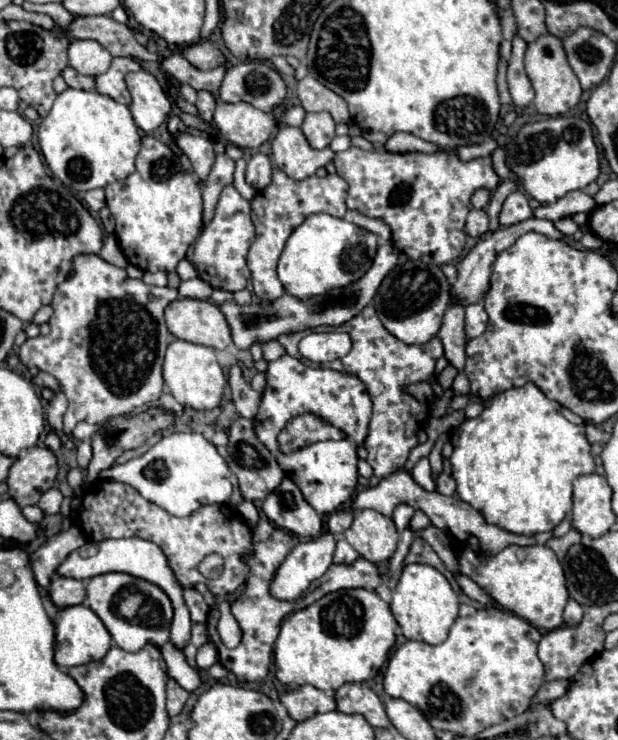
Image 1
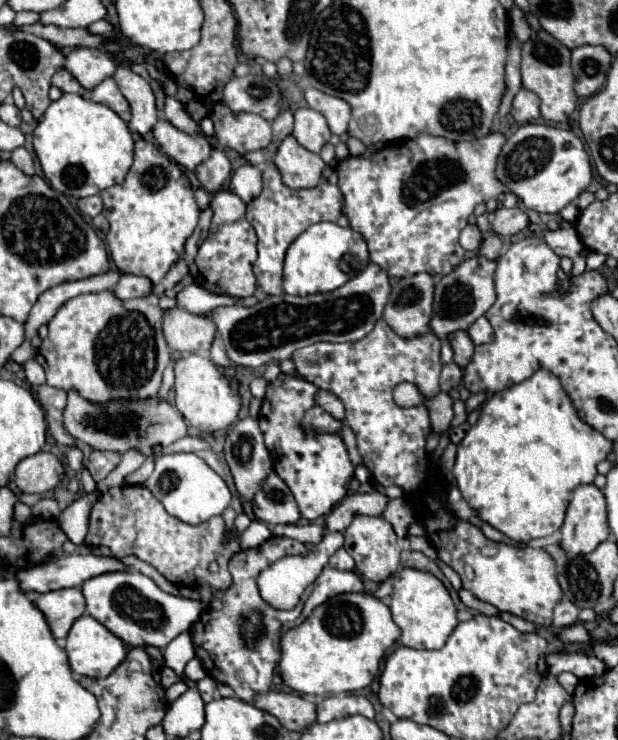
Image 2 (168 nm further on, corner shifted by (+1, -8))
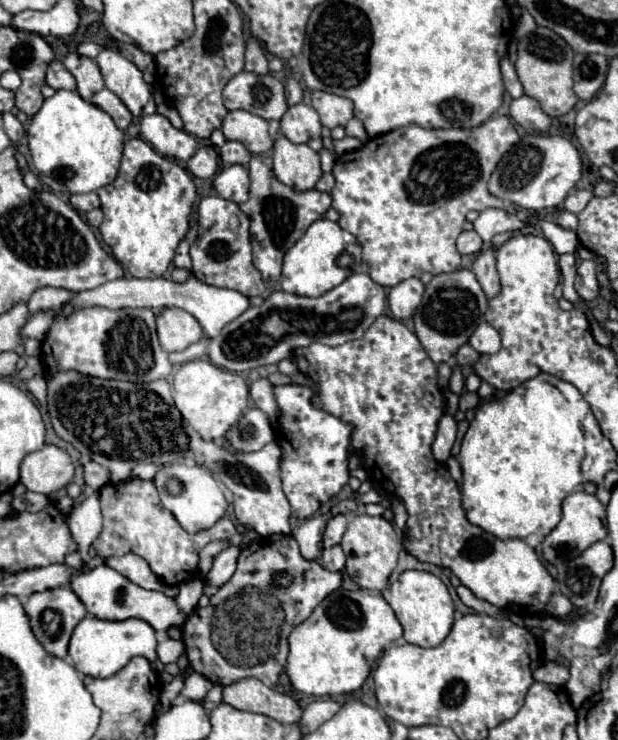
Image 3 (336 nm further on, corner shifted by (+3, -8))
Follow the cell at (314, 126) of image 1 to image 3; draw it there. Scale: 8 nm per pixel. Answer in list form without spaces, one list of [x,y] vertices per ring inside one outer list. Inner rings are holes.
[[[307,104],[289,106],[285,116],[279,120],[279,132],[295,144],[307,142],[311,138],[319,138],[321,122],[319,122],[315,108],[307,106]]]

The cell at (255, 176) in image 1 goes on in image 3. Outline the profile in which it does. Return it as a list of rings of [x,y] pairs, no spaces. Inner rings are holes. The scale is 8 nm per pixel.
[[[241,164],[221,168],[213,178],[213,188],[217,196],[241,204],[249,198],[249,172]]]

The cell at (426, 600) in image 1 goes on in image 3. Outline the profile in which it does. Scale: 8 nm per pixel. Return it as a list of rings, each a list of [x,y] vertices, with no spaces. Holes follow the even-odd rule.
[[[407,570],[399,576],[399,580],[389,588],[391,592],[391,608],[401,622],[405,634],[403,638],[409,644],[417,644],[421,648],[433,648],[439,646],[445,636],[451,630],[453,624],[453,600],[449,596],[447,586],[431,572],[419,572],[419,570]]]

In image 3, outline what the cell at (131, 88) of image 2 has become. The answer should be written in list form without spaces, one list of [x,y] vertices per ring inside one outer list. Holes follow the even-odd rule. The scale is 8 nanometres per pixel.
[[[103,48],[95,56],[95,64],[105,78],[105,86],[123,100],[135,118],[139,118],[143,106],[151,98],[149,84],[143,80],[139,68],[111,48]]]

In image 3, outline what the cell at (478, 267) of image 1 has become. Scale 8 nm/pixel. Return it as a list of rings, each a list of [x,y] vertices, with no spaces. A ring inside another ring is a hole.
[[[457,270],[451,274],[437,274],[425,286],[423,300],[413,316],[415,334],[433,362],[451,362],[457,348],[467,344],[469,336],[483,322],[487,310],[487,296],[483,294],[475,274],[471,270]]]

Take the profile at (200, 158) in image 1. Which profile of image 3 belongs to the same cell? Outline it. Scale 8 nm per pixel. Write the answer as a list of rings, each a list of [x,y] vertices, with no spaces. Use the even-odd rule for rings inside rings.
[[[157,112],[145,114],[141,118],[141,132],[145,142],[151,142],[157,152],[169,158],[189,160],[197,150],[197,142],[193,136],[189,136],[185,130],[177,130],[165,116]]]

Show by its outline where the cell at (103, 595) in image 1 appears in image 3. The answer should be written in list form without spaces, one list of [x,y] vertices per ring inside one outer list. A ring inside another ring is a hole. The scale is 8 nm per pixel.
[[[107,564],[91,568],[89,572],[77,570],[71,580],[71,590],[77,594],[77,598],[85,604],[87,612],[101,618],[101,620],[127,620],[127,618],[141,618],[149,622],[155,630],[167,630],[169,626],[177,624],[181,626],[185,618],[195,610],[201,594],[203,594],[203,582],[199,578],[193,578],[185,584],[179,584],[179,596],[177,598],[167,598],[163,592],[153,592],[153,590],[143,590],[131,580],[127,580],[123,574],[117,570],[109,568]]]

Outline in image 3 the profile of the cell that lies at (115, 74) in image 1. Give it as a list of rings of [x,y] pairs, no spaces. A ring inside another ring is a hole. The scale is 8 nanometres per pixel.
[[[103,88],[101,92],[97,92],[97,94],[91,98],[91,102],[93,102],[95,106],[99,106],[101,110],[105,110],[105,112],[113,118],[113,122],[117,124],[119,130],[127,130],[127,128],[129,128],[129,124],[131,124],[131,120],[133,120],[133,114],[127,110],[127,106],[125,106],[111,90]]]

